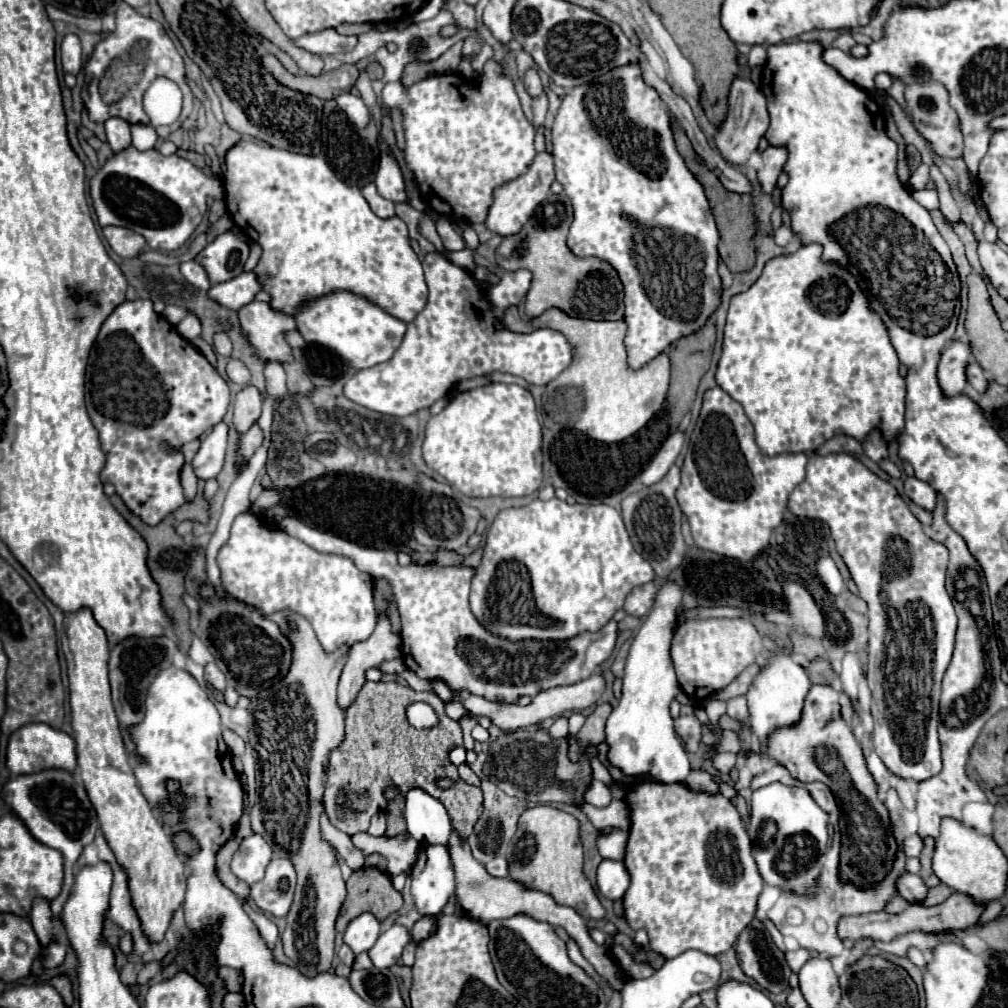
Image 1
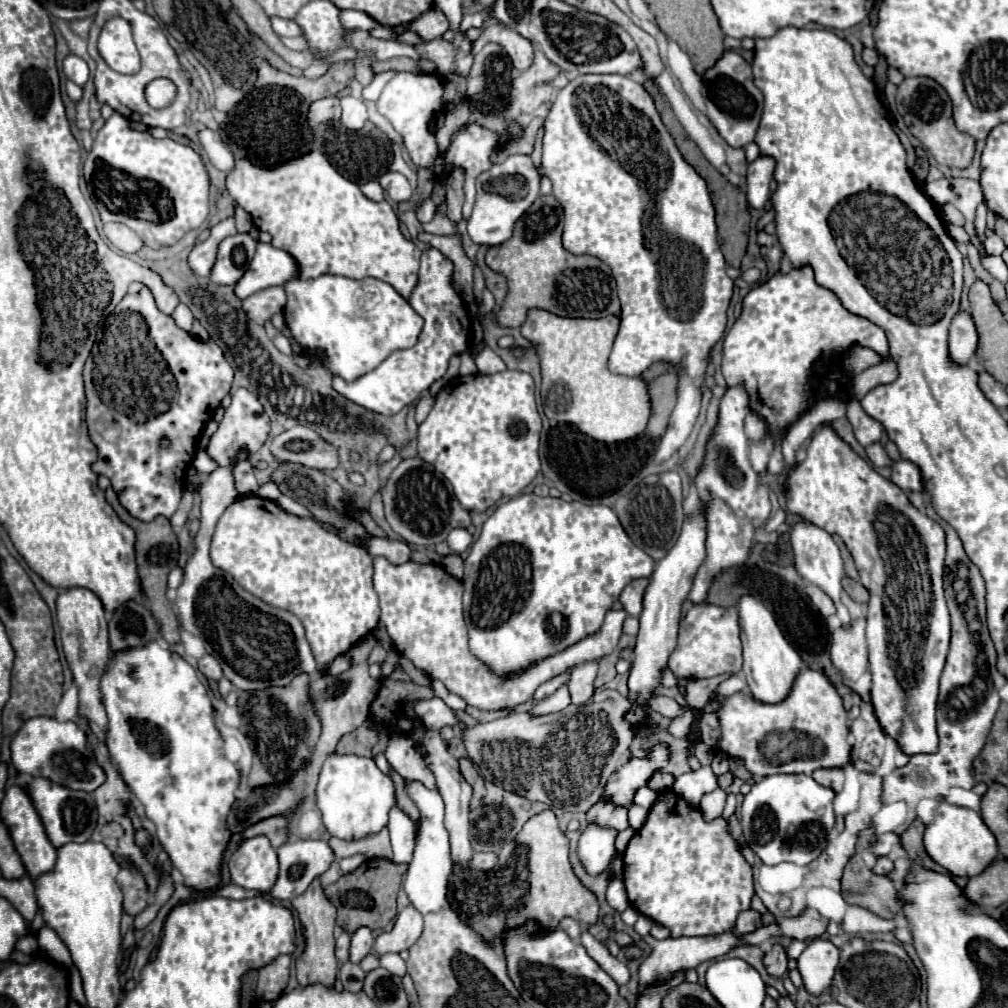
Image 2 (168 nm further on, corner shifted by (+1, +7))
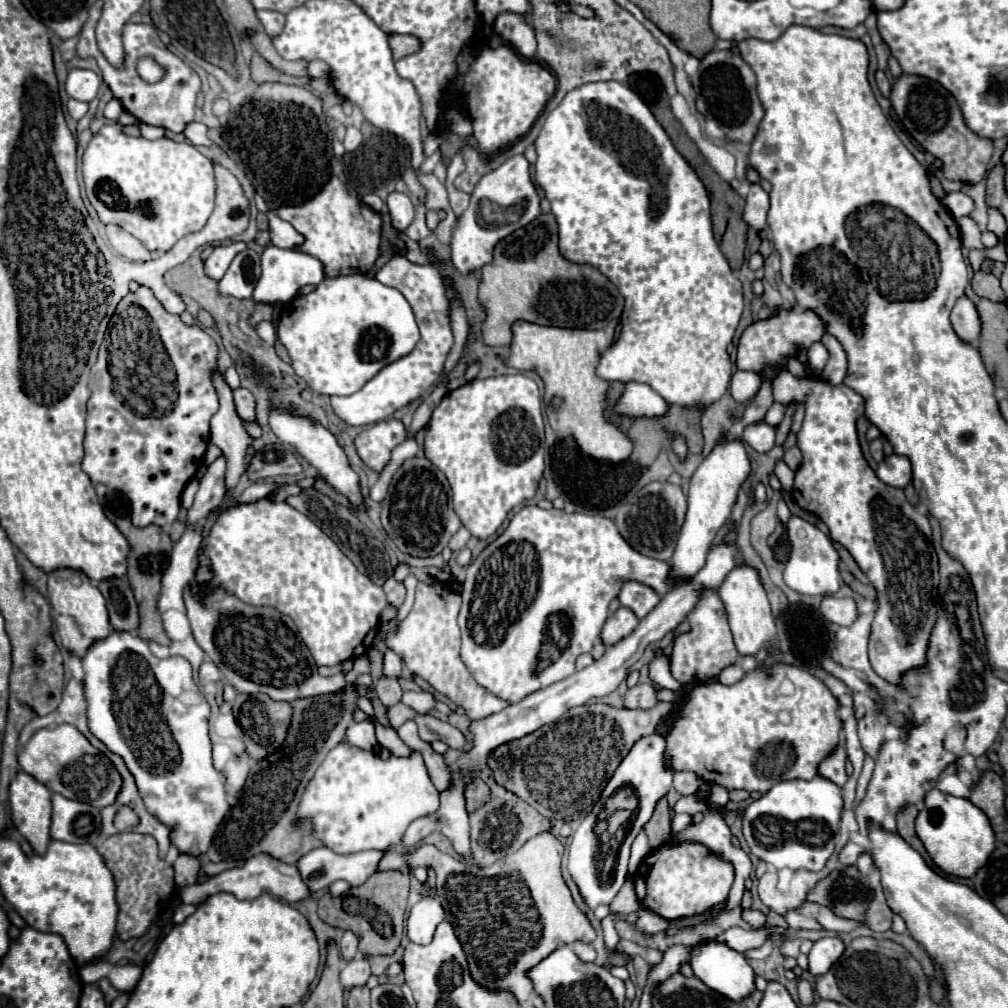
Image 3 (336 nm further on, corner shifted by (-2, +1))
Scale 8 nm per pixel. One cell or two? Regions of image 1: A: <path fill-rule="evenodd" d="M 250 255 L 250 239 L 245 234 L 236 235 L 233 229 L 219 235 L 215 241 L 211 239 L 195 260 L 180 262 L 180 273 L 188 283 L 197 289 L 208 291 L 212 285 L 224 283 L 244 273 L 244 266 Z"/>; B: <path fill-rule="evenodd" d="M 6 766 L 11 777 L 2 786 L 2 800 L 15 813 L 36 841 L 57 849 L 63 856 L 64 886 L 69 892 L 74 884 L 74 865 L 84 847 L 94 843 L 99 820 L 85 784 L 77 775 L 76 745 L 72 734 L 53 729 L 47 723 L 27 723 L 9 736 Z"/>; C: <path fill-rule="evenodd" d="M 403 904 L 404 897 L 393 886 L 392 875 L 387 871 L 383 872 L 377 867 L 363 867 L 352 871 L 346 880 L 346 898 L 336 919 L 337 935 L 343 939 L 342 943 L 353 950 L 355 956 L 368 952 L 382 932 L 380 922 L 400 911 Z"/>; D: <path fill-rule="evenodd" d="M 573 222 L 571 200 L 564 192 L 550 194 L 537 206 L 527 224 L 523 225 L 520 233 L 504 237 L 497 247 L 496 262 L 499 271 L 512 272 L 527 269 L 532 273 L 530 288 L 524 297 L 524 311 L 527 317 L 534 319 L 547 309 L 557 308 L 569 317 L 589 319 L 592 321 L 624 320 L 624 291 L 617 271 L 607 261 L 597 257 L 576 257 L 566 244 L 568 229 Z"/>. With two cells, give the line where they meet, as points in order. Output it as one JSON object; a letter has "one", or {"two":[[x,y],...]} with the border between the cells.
{"A":{"two":[[195,260],[204,268],[212,284]]},"B":{"two":[[76,773],[62,768],[46,768],[38,772],[11,776]]},"C":{"two":[[379,922],[370,912],[363,912],[348,923],[340,936]]},"D":"one"}

